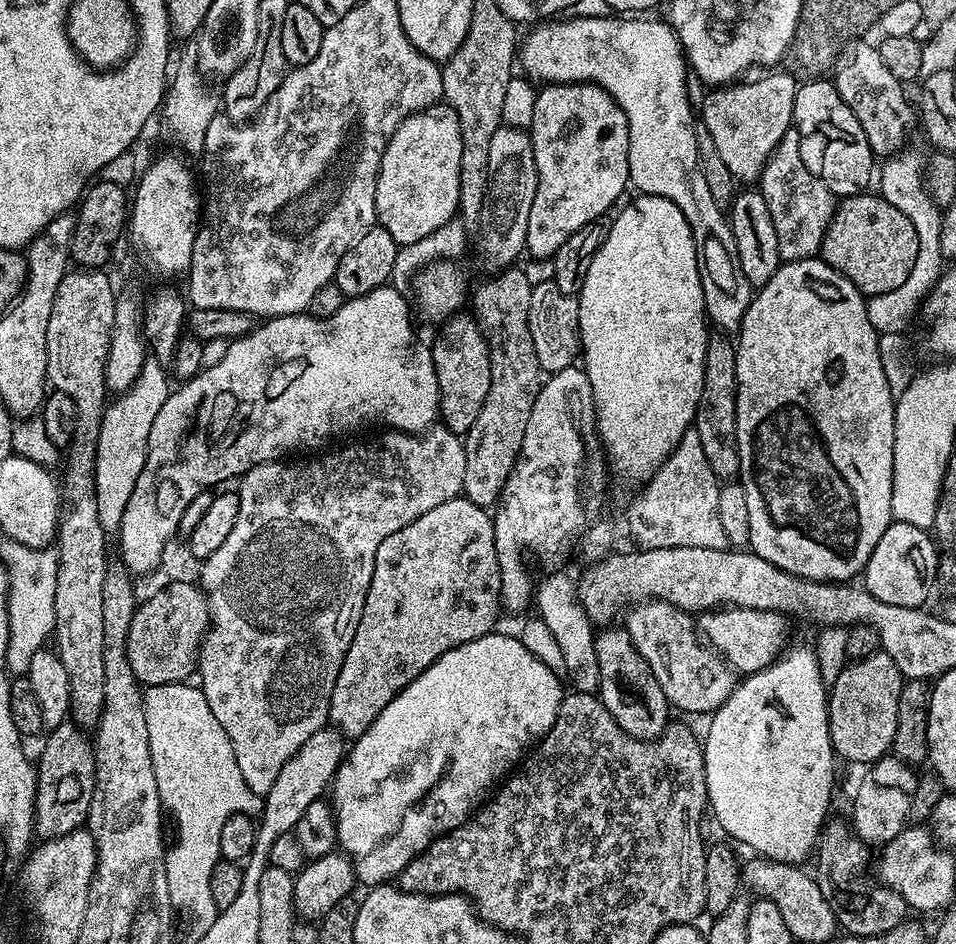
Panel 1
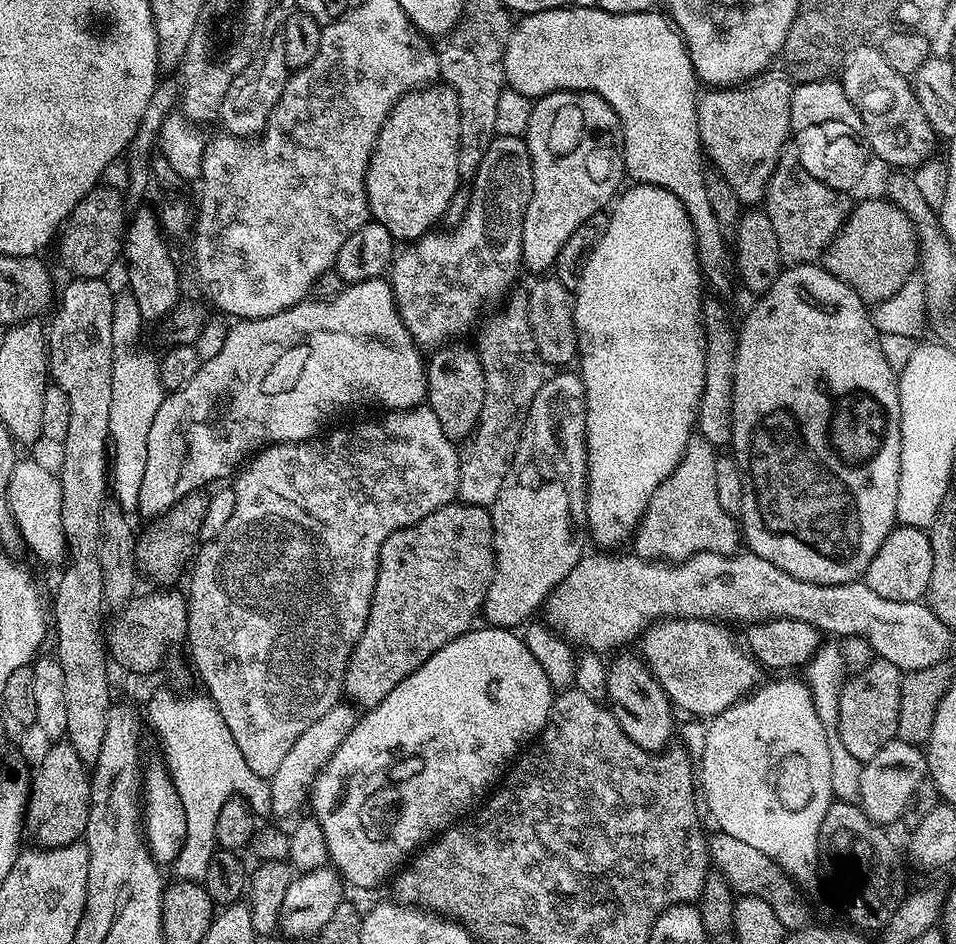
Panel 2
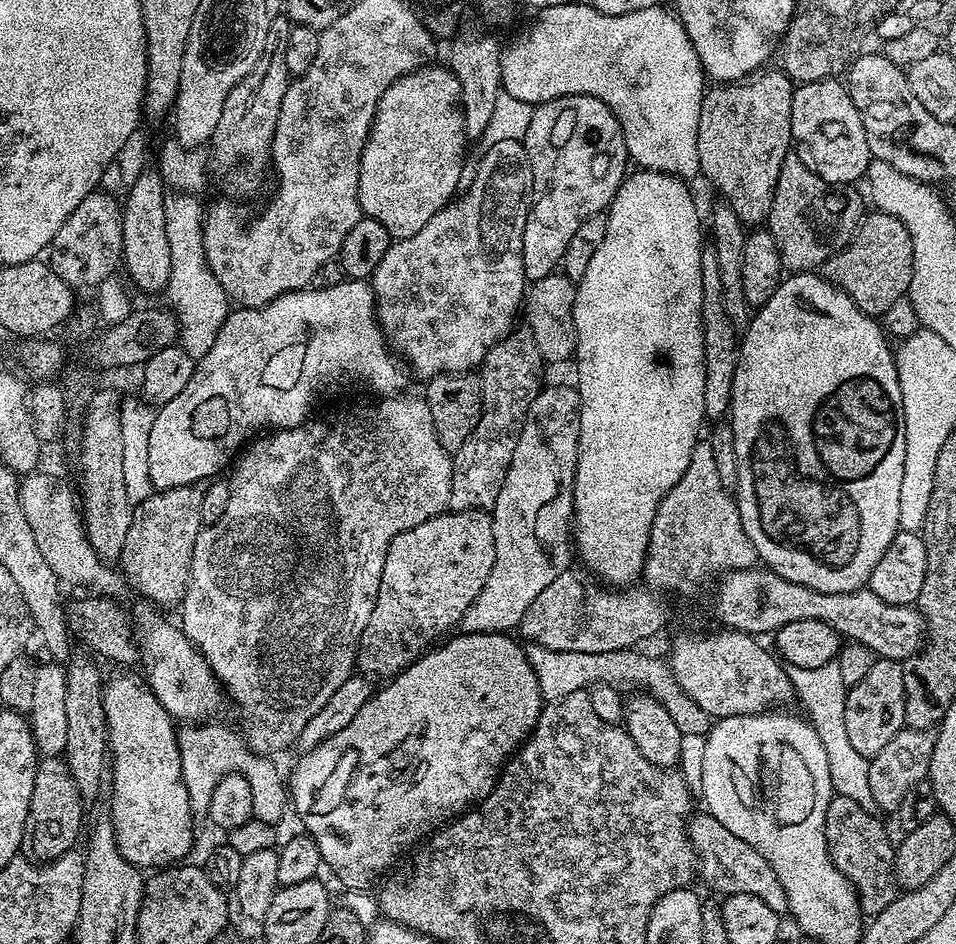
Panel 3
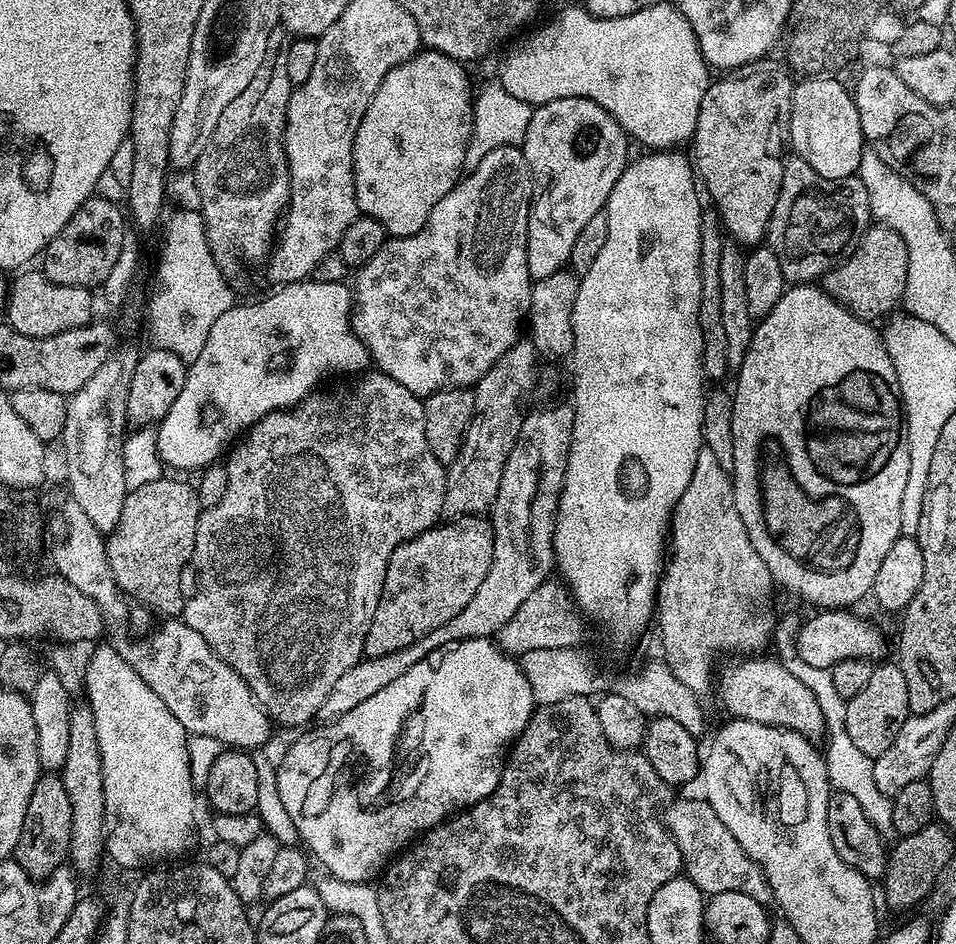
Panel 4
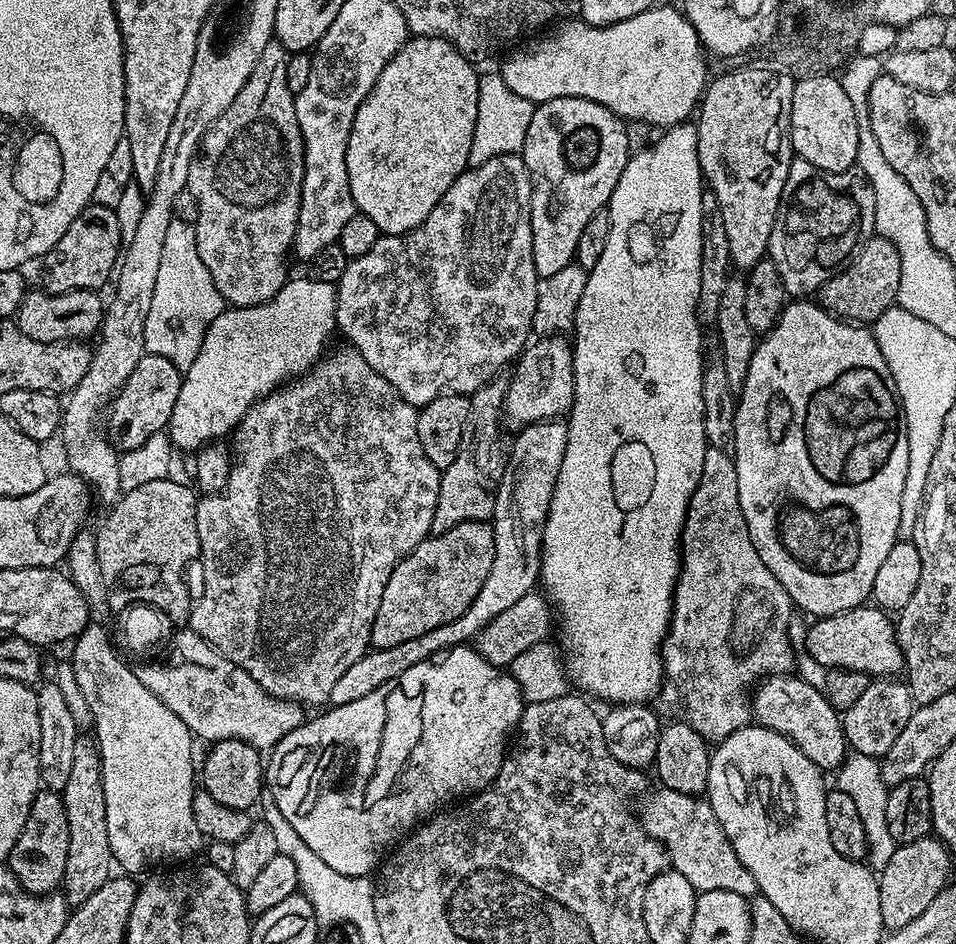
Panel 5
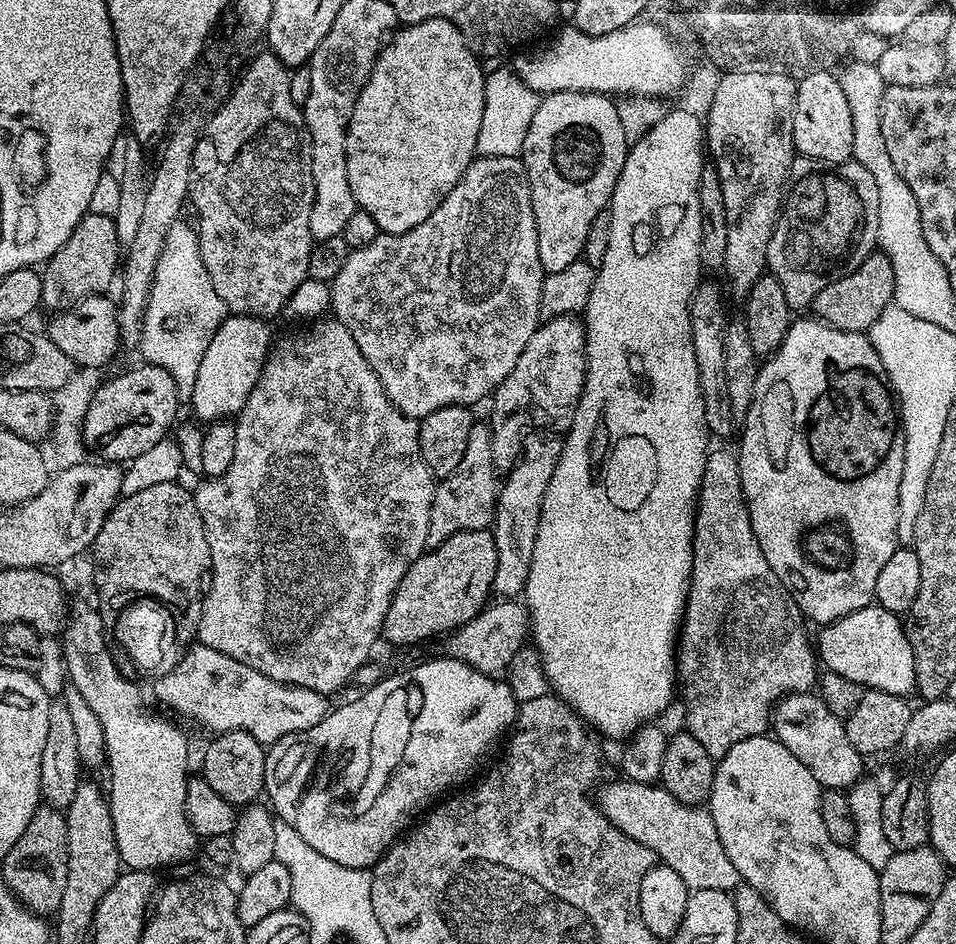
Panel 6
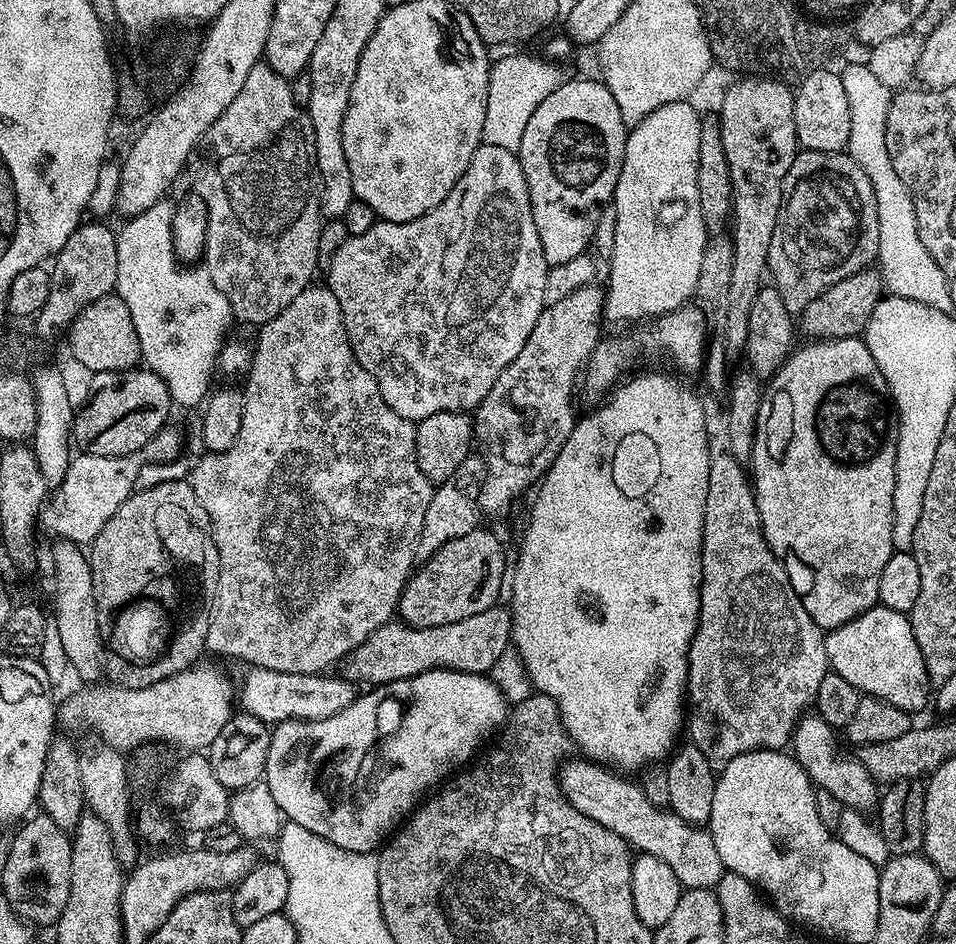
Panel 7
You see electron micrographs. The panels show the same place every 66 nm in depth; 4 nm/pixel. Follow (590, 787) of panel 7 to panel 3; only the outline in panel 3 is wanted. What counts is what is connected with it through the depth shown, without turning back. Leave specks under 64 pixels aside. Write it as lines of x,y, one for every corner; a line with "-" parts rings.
706,810
698,812
688,821
688,837
692,840
692,849
696,851
699,879
704,879
719,894
754,894
761,902
766,902
770,910
787,913
786,892
782,890
782,882
778,882
778,874
774,874
770,862
766,862
766,858
762,858
754,846
746,846
742,838
730,834
730,830
726,830
718,818

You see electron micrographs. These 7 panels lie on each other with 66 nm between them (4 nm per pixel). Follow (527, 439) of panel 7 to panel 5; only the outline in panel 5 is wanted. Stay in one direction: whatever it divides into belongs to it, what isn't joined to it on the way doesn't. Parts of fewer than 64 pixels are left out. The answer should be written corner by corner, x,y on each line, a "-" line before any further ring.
563,335
536,338
525,347
515,361
516,370
508,380
502,413
507,423
509,420
515,426
523,426
567,417
574,402
572,353
571,343

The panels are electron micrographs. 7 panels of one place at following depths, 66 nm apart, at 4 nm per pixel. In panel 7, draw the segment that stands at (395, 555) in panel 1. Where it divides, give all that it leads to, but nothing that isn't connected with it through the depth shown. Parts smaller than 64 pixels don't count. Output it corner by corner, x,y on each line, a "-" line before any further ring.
475,528
470,534
462,534
462,538
454,538
454,542
446,542
413,571
407,586
402,590
398,605
398,616
404,624
409,628
450,626
454,622
462,622
462,618
471,618
474,614
482,614
482,610
497,607
500,587
506,584
504,544
494,533
487,532
486,528

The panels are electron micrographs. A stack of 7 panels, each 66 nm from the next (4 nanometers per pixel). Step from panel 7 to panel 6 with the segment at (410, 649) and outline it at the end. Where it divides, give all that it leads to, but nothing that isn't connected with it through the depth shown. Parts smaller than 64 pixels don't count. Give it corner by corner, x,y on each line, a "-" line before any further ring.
504,598
496,603
500,604
489,603
474,618
470,618
470,622
466,622
447,637
447,655
474,666
474,670
485,672
487,676
503,673
510,658
514,658
514,654
525,647
530,636
528,610
519,599

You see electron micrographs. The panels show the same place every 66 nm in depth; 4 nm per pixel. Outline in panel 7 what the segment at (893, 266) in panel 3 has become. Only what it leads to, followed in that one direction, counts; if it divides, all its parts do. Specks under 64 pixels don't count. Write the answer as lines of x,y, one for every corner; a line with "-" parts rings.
875,267
863,268
858,274
850,274
850,278
842,278
842,282
834,282
810,306
806,306
798,316
798,328
805,337
812,340
837,340
847,336
860,336
864,327
870,322
870,314
874,314
874,306
885,295
885,284
881,273

